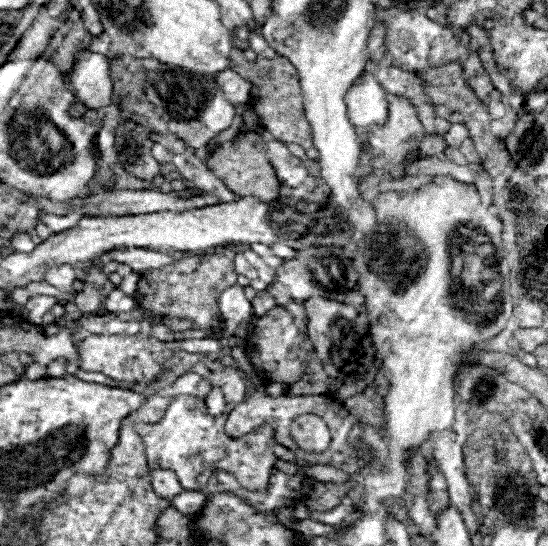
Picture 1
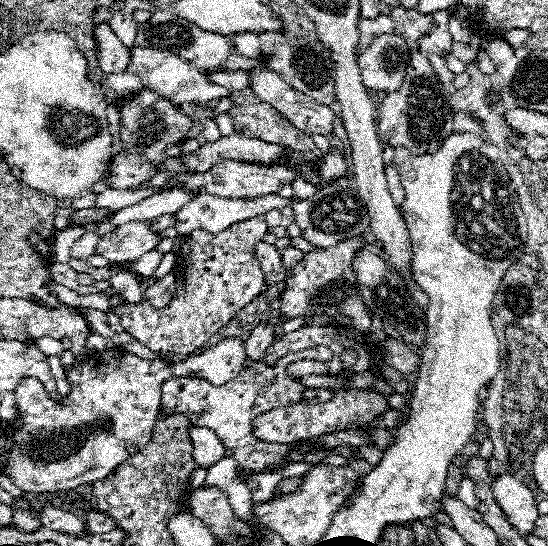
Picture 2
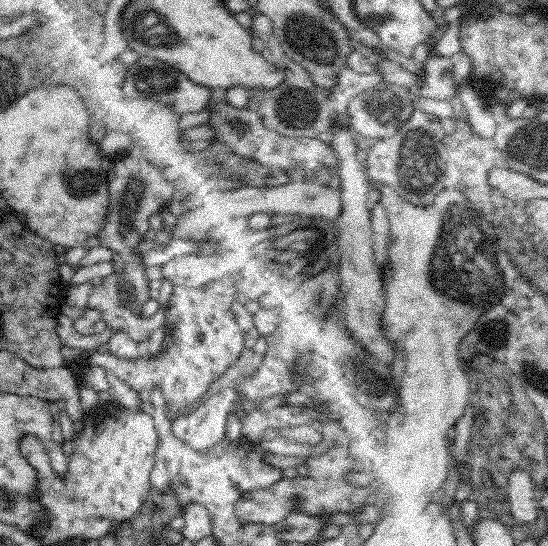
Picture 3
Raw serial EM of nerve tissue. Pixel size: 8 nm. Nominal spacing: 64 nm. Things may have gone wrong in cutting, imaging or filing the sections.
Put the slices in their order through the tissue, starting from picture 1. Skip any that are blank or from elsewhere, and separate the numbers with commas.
1, 2, 3

